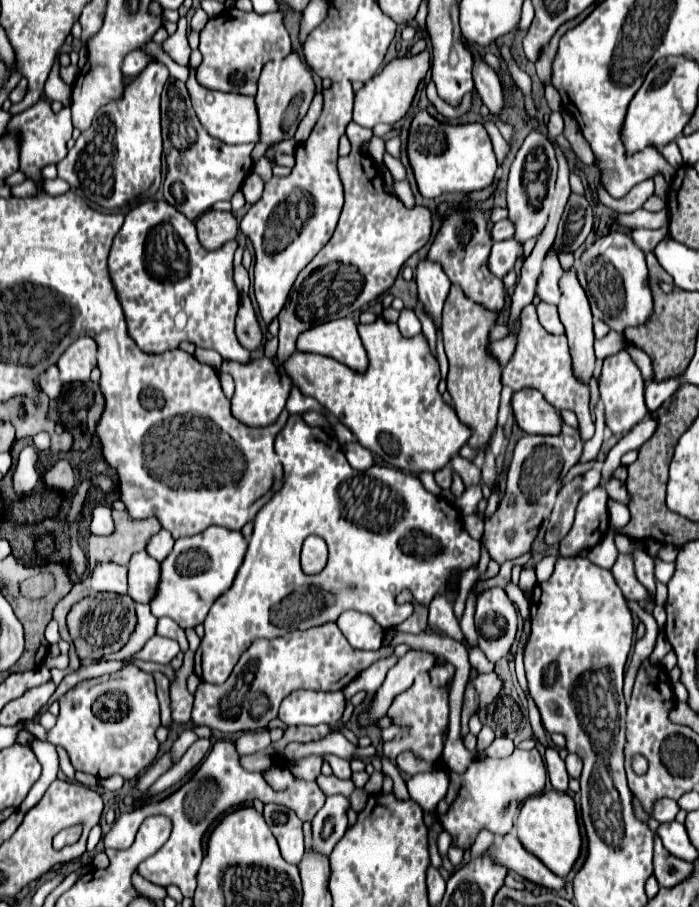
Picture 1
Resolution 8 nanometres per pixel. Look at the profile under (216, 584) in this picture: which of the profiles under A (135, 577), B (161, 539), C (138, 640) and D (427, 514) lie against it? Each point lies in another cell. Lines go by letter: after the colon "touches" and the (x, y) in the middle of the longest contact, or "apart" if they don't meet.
A: touches (158, 583)
B: touches (169, 552)
C: touches (152, 612)
D: touches (230, 586)

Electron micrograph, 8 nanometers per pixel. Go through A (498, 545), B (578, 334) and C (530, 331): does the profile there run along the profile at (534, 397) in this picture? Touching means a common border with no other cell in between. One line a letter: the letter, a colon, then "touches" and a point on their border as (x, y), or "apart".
A: touches (545, 435)
B: apart
C: touches (542, 395)

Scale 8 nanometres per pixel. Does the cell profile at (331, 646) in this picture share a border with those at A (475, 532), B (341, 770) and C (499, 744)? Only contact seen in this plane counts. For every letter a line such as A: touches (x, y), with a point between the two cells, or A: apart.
A: apart
B: apart
C: apart

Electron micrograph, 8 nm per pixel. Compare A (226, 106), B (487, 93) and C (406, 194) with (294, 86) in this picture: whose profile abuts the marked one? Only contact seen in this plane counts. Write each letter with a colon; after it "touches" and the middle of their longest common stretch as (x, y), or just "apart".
A: touches (258, 118)
B: apart
C: apart

